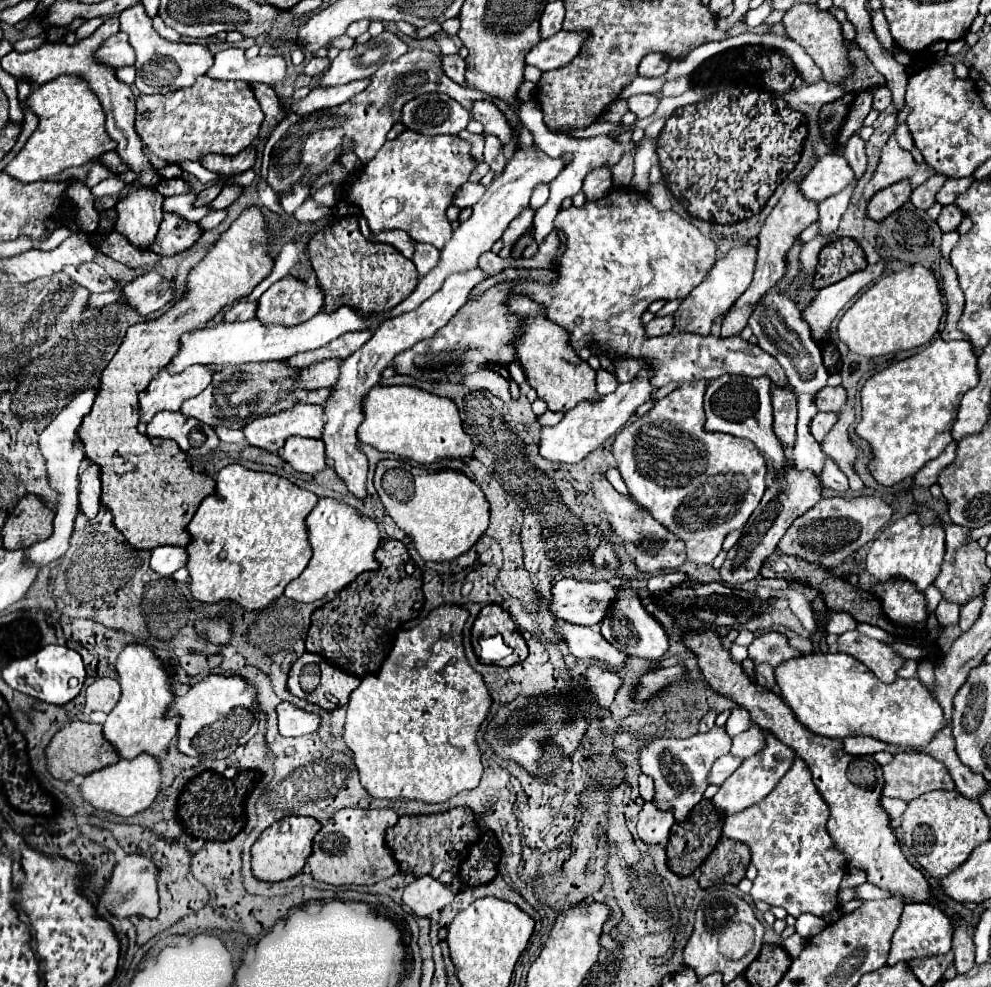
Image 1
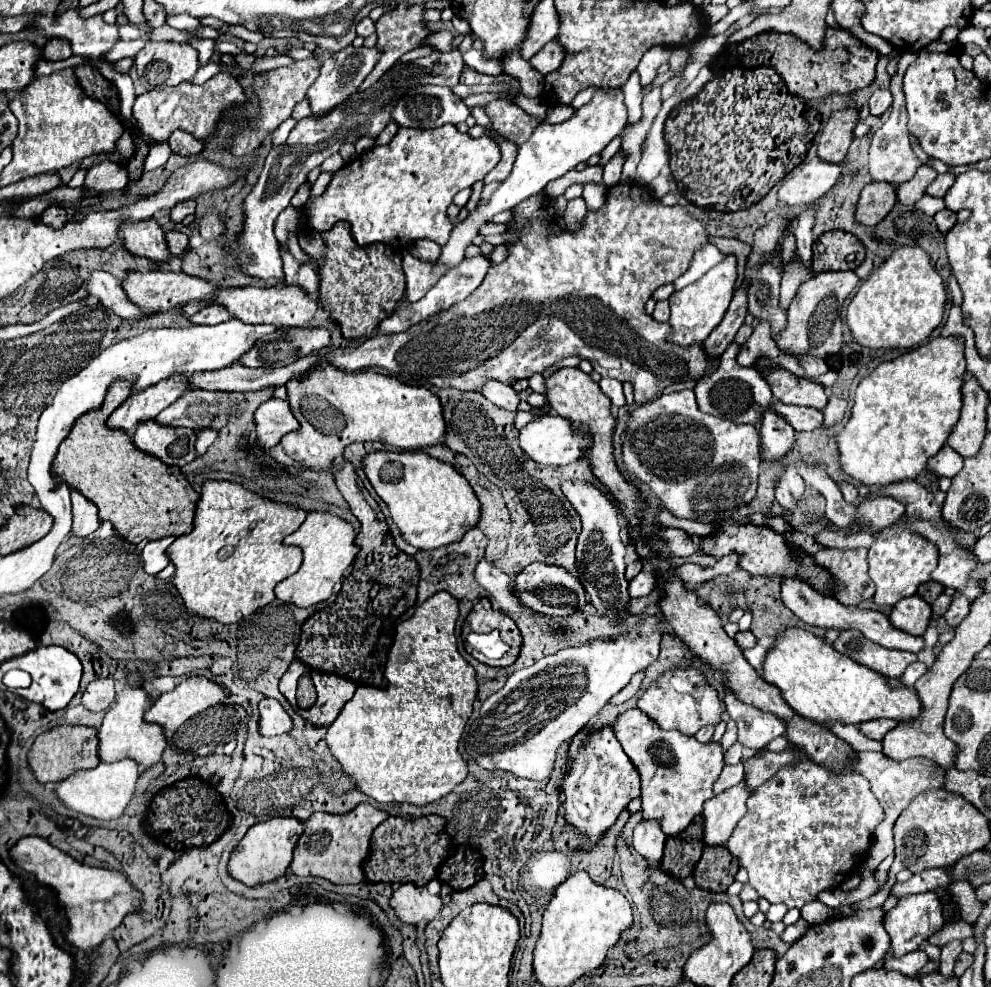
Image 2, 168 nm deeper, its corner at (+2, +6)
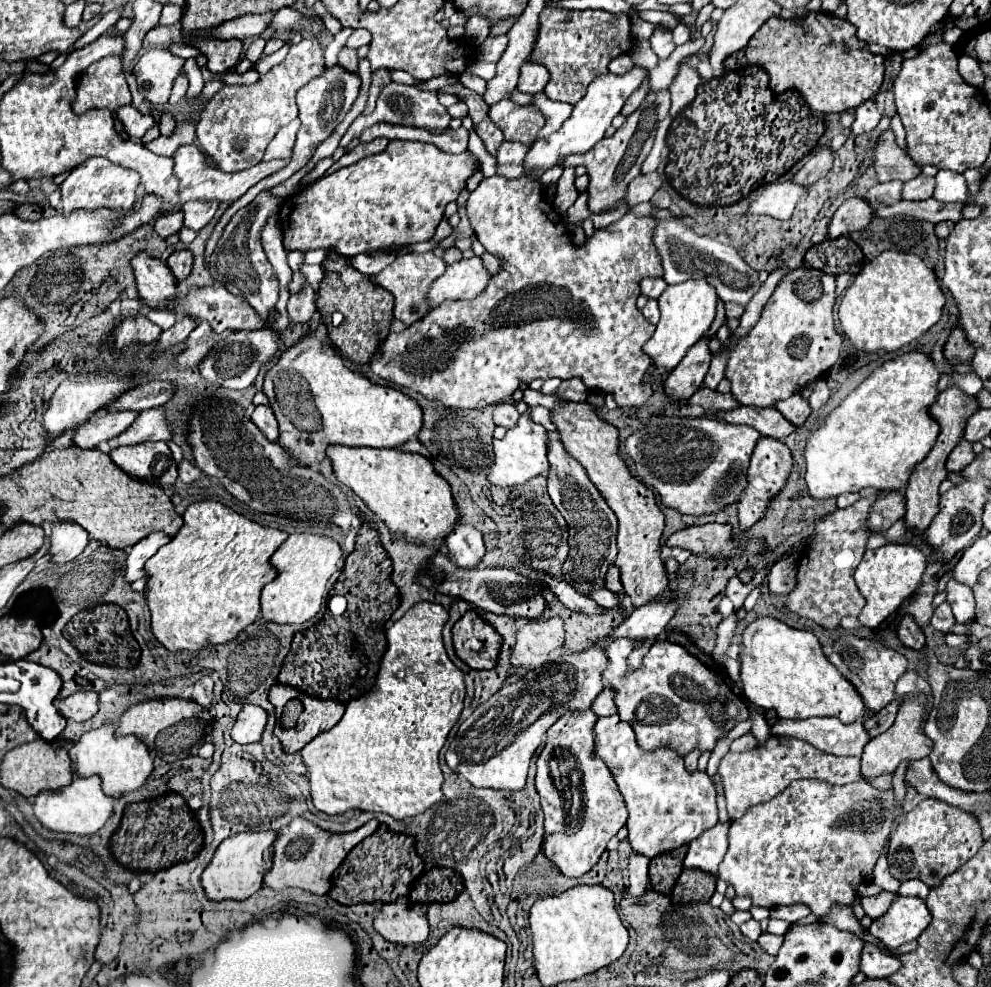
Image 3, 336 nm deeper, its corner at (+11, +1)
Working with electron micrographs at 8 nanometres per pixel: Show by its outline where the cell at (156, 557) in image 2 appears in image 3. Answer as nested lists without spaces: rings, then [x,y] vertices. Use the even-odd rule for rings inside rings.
[[[152,533],[148,537],[144,537],[142,541],[138,541],[136,545],[130,547],[128,557],[126,557],[126,569],[124,569],[124,581],[134,583],[136,579],[142,579],[144,573],[144,563],[166,543],[170,543],[170,535],[166,533]]]

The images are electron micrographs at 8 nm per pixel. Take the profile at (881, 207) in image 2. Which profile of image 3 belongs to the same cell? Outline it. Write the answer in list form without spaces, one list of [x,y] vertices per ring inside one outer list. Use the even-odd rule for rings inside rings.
[[[848,199],[844,201],[828,223],[828,237],[836,239],[842,235],[850,235],[852,231],[864,229],[874,219],[872,207],[864,199]]]

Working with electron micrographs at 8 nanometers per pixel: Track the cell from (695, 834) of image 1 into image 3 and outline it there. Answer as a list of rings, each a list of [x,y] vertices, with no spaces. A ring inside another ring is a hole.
[[[682,845],[680,849],[660,853],[650,861],[650,885],[656,893],[670,895],[682,869],[684,869],[684,857],[688,847]]]

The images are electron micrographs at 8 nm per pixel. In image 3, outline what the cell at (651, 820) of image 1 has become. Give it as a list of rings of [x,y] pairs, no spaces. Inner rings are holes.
[[[632,853],[630,855],[630,875],[628,875],[628,881],[630,881],[630,887],[628,887],[628,893],[632,897],[640,897],[646,889],[648,889],[648,863],[650,859],[646,859],[644,855],[638,855],[638,853]]]

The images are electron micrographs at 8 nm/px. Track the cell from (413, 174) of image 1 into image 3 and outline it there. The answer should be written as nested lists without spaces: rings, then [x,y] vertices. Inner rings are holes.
[[[394,139],[382,153],[364,157],[358,163],[342,167],[308,185],[306,189],[290,195],[280,207],[284,249],[298,249],[304,253],[314,249],[334,249],[342,257],[354,257],[368,249],[400,249],[404,245],[430,241],[444,217],[446,205],[450,201],[456,201],[458,193],[466,187],[466,179],[476,169],[476,157],[470,151],[450,155],[442,153],[432,143]]]

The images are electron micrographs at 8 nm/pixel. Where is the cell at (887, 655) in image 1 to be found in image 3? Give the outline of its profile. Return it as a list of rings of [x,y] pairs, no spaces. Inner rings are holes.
[[[842,635],[828,655],[830,663],[854,685],[858,695],[862,697],[868,715],[878,713],[884,705],[888,705],[894,699],[894,685],[896,681],[906,673],[906,657],[900,655],[894,649],[884,647],[878,641],[860,639],[854,635]]]

